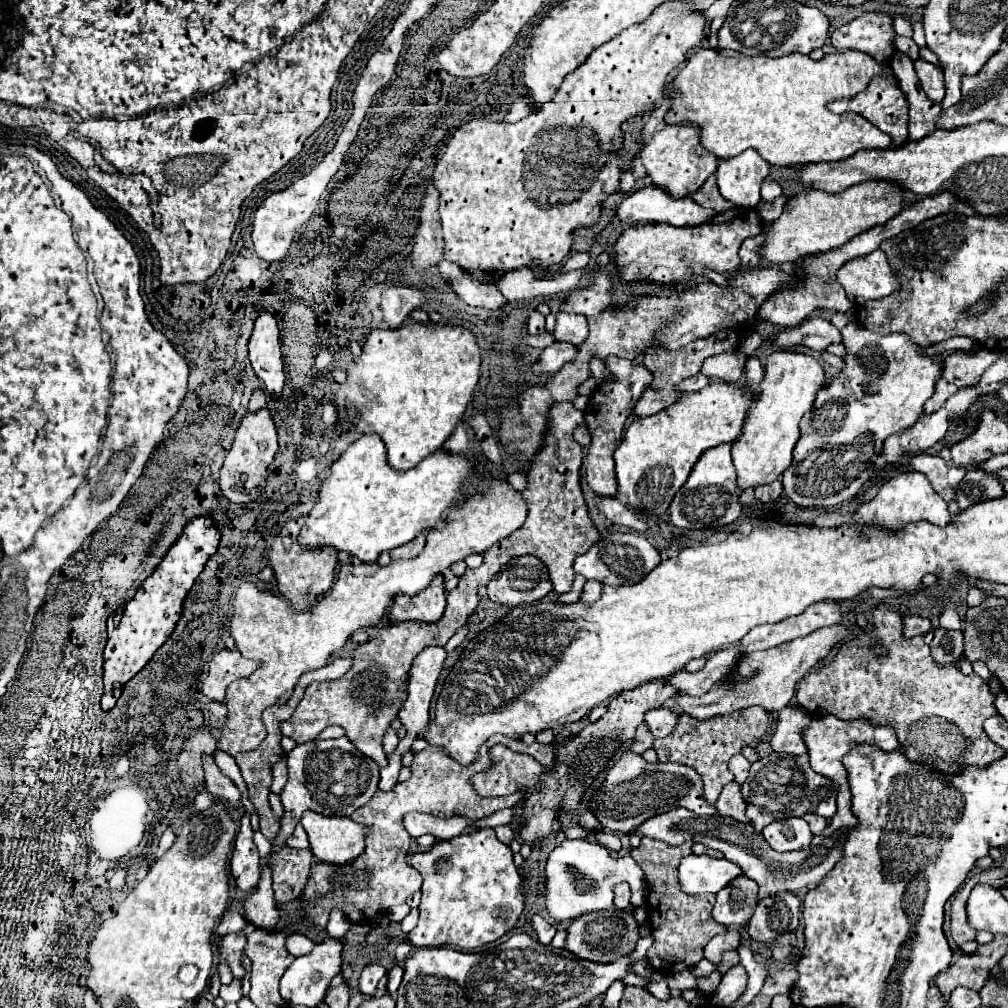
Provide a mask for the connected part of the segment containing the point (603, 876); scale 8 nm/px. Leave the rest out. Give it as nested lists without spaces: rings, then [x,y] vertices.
[[[566,839],[550,853],[546,863],[546,911],[558,923],[572,923],[584,913],[608,909],[614,905],[614,887],[624,881],[636,885],[636,873],[640,873],[640,879],[644,879],[642,869],[630,855],[612,857],[612,853],[600,843],[586,839]]]

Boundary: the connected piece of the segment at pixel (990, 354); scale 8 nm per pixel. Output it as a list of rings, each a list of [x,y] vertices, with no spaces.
[[[978,349],[976,353],[964,353],[964,351],[954,351],[946,355],[944,359],[944,371],[942,377],[946,381],[954,383],[958,389],[964,387],[974,387],[982,373],[998,359],[996,351],[990,349]]]

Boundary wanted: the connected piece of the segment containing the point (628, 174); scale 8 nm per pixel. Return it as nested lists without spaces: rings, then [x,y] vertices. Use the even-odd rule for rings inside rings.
[[[636,157],[633,161],[632,167],[621,175],[619,191],[622,193],[628,193],[634,186],[635,177],[633,175],[633,168],[639,157]]]

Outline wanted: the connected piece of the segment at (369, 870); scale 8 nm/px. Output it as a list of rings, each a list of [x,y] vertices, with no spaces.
[[[492,735],[482,747],[476,761],[470,765],[460,765],[456,759],[452,759],[442,747],[428,745],[420,753],[414,755],[412,761],[412,777],[404,783],[398,783],[392,791],[378,791],[362,809],[356,809],[350,816],[353,821],[364,824],[367,828],[366,849],[362,855],[358,855],[354,861],[346,865],[332,865],[322,863],[316,859],[308,883],[300,895],[300,907],[306,911],[304,925],[328,925],[330,911],[342,909],[346,919],[352,923],[372,923],[386,915],[392,907],[406,903],[406,899],[420,889],[422,875],[408,863],[408,853],[412,845],[412,837],[402,825],[402,819],[408,811],[416,809],[434,809],[438,817],[450,817],[452,813],[468,815],[468,817],[486,817],[498,809],[514,807],[522,795],[510,795],[510,797],[478,797],[474,789],[468,783],[468,777],[488,769],[488,749],[496,743],[502,743],[510,749],[516,749],[518,753],[528,753],[534,759],[538,759],[544,767],[550,767],[554,761],[554,751],[548,745],[532,743],[526,745],[522,739],[512,739],[506,735]]]

